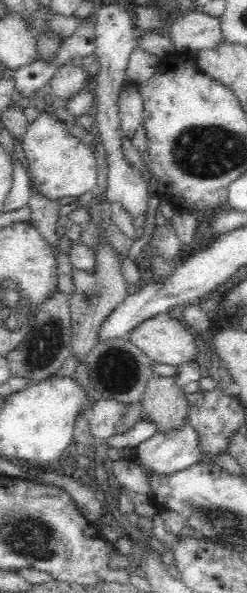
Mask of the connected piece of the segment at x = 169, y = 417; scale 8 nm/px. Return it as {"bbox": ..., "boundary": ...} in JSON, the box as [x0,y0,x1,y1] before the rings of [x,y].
{"bbox":[141,375,187,431],"boundary":[[[154,375],[141,401],[145,419],[156,424],[157,431],[176,429],[187,423],[186,394],[174,384],[174,376]]]}

